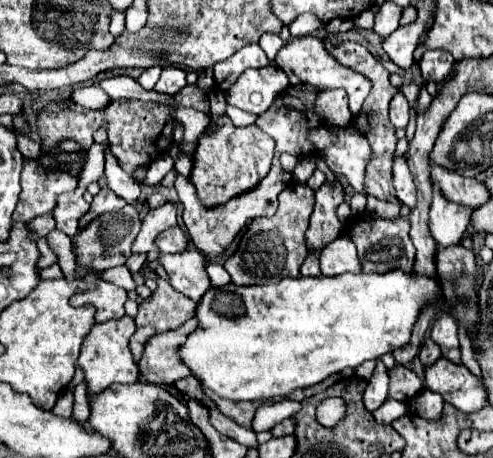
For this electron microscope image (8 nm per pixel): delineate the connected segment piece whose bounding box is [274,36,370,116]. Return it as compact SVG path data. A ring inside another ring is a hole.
M302 36L302 38L292 38L276 56L276 66L288 76L290 86L296 90L306 90L306 92L322 92L330 88L344 88L348 92L348 108L356 116L370 92L370 82L364 80L364 76L358 76L358 72L348 72L348 68L342 68L328 52L324 46L322 36Z

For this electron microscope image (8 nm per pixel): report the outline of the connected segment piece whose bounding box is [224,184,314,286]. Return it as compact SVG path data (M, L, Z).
M292 184L278 196L278 212L272 218L254 218L240 240L236 254L226 260L224 268L232 276L236 286L254 286L280 282L282 278L296 278L300 266L306 258L304 234L308 230L308 220L312 214L314 192L308 186Z

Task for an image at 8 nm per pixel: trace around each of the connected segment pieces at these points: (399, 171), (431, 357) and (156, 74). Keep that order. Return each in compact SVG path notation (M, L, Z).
M394 154L392 176L394 176L394 188L396 188L398 200L412 208L416 204L416 186L414 186L414 180L410 176L410 170L408 170L408 164L406 164L404 156Z
M426 338L426 340L424 340L424 344L422 344L422 348L420 348L418 358L420 358L422 366L424 366L424 368L428 368L428 366L432 366L432 364L440 358L440 348L438 348L430 338Z
M154 66L154 68L144 70L144 72L142 72L142 76L138 78L138 84L140 84L142 88L146 88L146 90L152 90L152 88L154 88L154 84L158 82L158 78L160 78L160 72L162 72L162 68L160 68L160 66Z

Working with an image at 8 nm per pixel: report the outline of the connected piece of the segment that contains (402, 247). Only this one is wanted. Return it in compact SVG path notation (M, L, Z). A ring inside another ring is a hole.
M362 214L362 216L354 216L346 222L344 226L344 234L356 244L358 250L358 258L362 264L362 272L390 272L396 268L404 268L406 272L412 270L414 266L414 244L408 236L410 230L410 216L394 216L394 218L380 218L376 214Z

